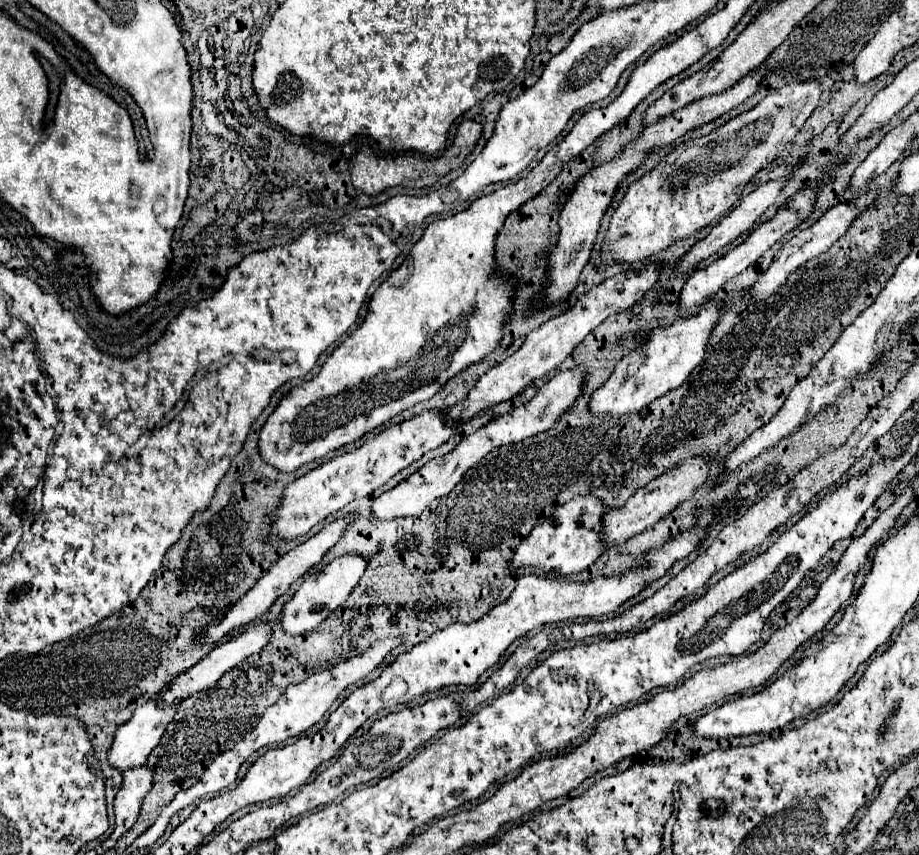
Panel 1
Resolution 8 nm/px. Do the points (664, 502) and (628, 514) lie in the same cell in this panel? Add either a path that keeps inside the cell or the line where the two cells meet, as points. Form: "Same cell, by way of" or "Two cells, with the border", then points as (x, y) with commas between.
Same cell, by way of (647, 508)

